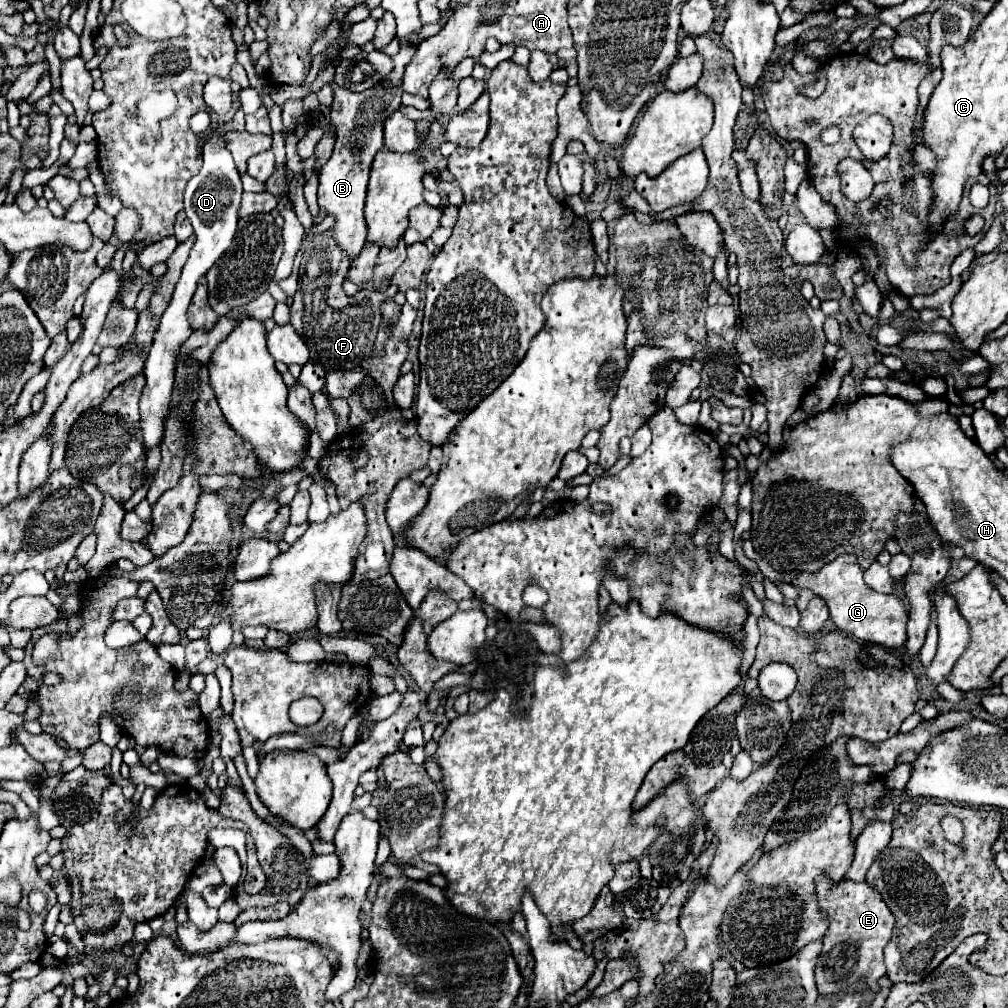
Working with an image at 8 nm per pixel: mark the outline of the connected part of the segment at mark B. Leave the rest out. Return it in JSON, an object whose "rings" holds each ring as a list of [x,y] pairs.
{"rings":[[[401,44],[401,50],[395,60],[393,72],[375,88],[369,88],[361,94],[345,92],[345,88],[339,88],[331,80],[331,88],[335,94],[335,104],[331,104],[331,122],[337,126],[337,142],[331,160],[321,168],[319,172],[319,208],[335,218],[335,224],[331,226],[333,240],[347,252],[349,260],[353,262],[359,252],[365,246],[367,238],[367,224],[363,216],[365,208],[365,194],[367,194],[367,182],[369,182],[369,170],[375,154],[383,148],[383,124],[385,120],[401,106],[401,78],[405,66],[411,62],[415,50],[407,44]]]}

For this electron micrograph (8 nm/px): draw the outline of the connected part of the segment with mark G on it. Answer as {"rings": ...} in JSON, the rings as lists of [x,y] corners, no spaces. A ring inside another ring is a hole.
{"rings":[[[843,554],[817,572],[803,572],[793,580],[793,584],[809,588],[817,596],[821,596],[829,604],[833,624],[851,638],[857,638],[859,642],[871,642],[889,650],[903,648],[903,644],[907,642],[905,626],[909,612],[905,602],[895,594],[871,592],[871,588],[867,588],[863,580],[863,568],[859,568],[855,556]]]}

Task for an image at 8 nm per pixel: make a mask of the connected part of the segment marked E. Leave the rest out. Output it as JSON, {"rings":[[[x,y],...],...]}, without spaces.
{"rings":[[[817,876],[815,890],[819,894],[819,906],[829,912],[829,928],[823,936],[823,950],[815,968],[819,994],[841,994],[851,990],[851,984],[863,980],[867,986],[877,984],[885,974],[883,948],[891,940],[895,918],[875,886],[867,882],[841,880],[833,882],[831,878]]]}

